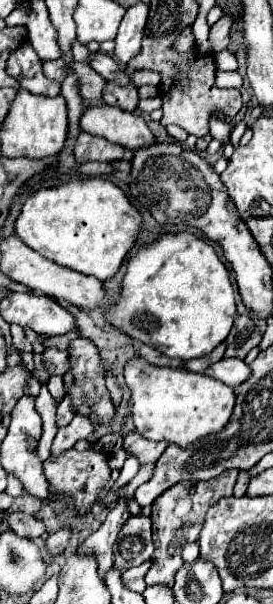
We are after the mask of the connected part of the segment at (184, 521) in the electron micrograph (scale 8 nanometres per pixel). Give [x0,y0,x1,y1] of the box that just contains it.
[145,471,239,587]

